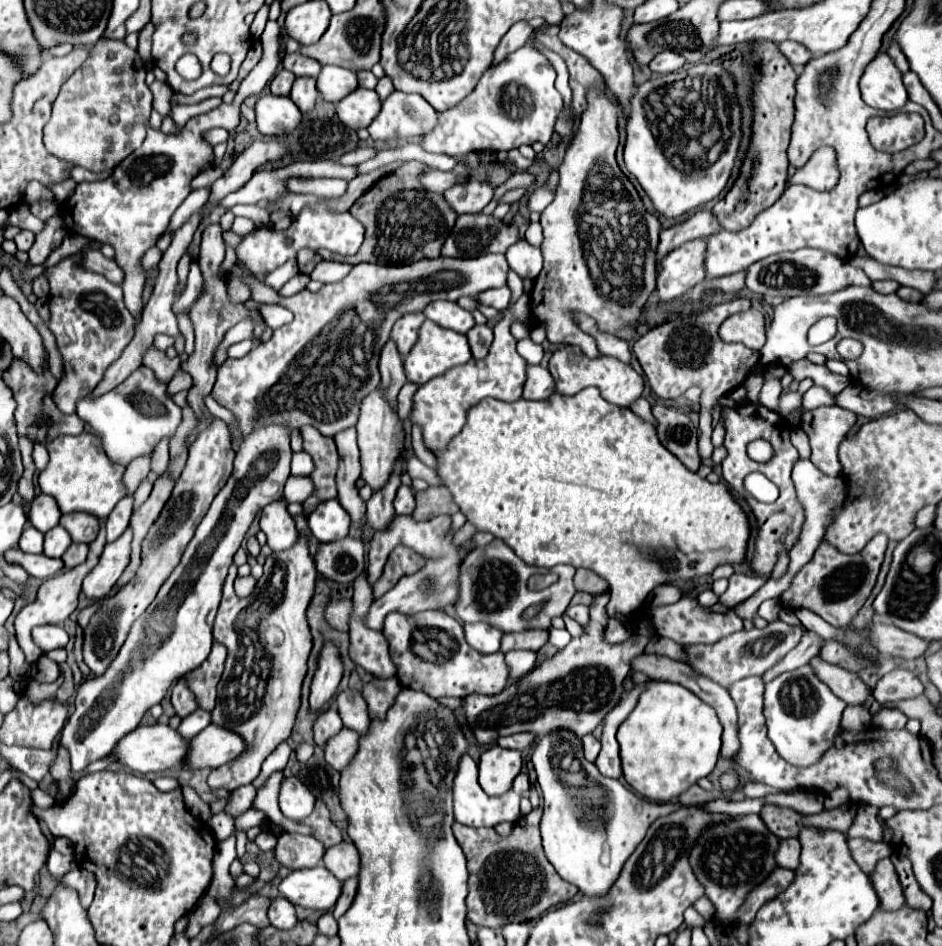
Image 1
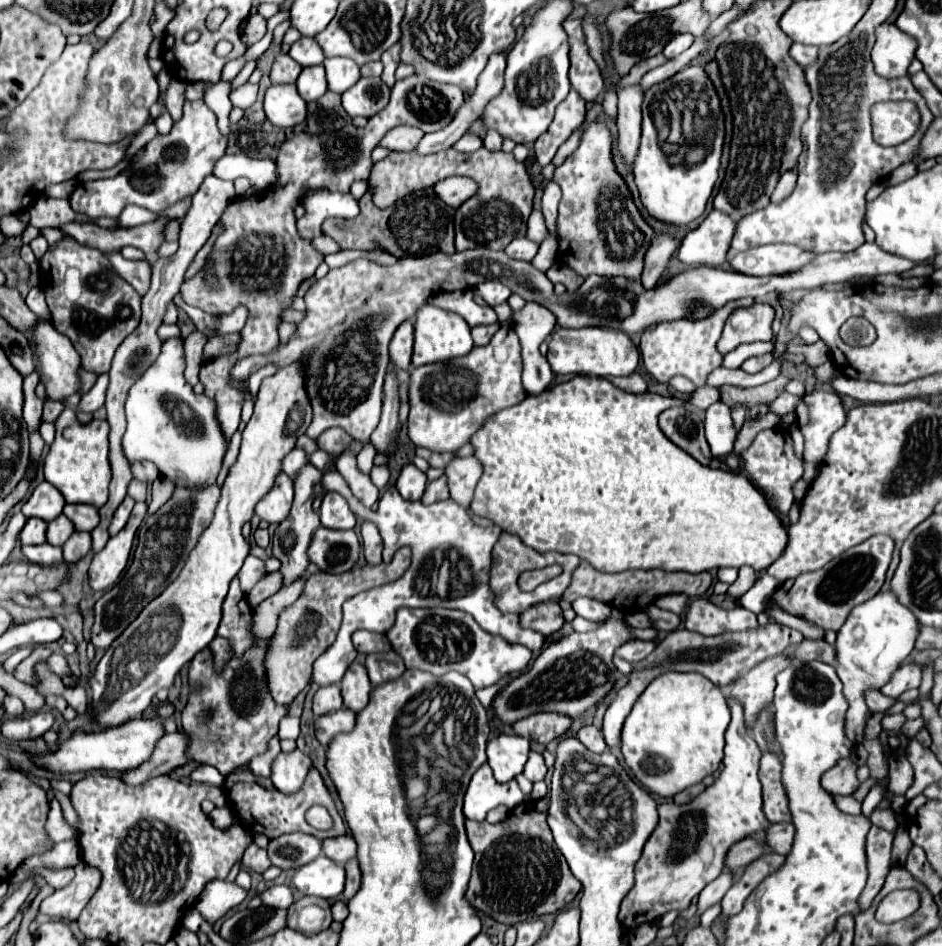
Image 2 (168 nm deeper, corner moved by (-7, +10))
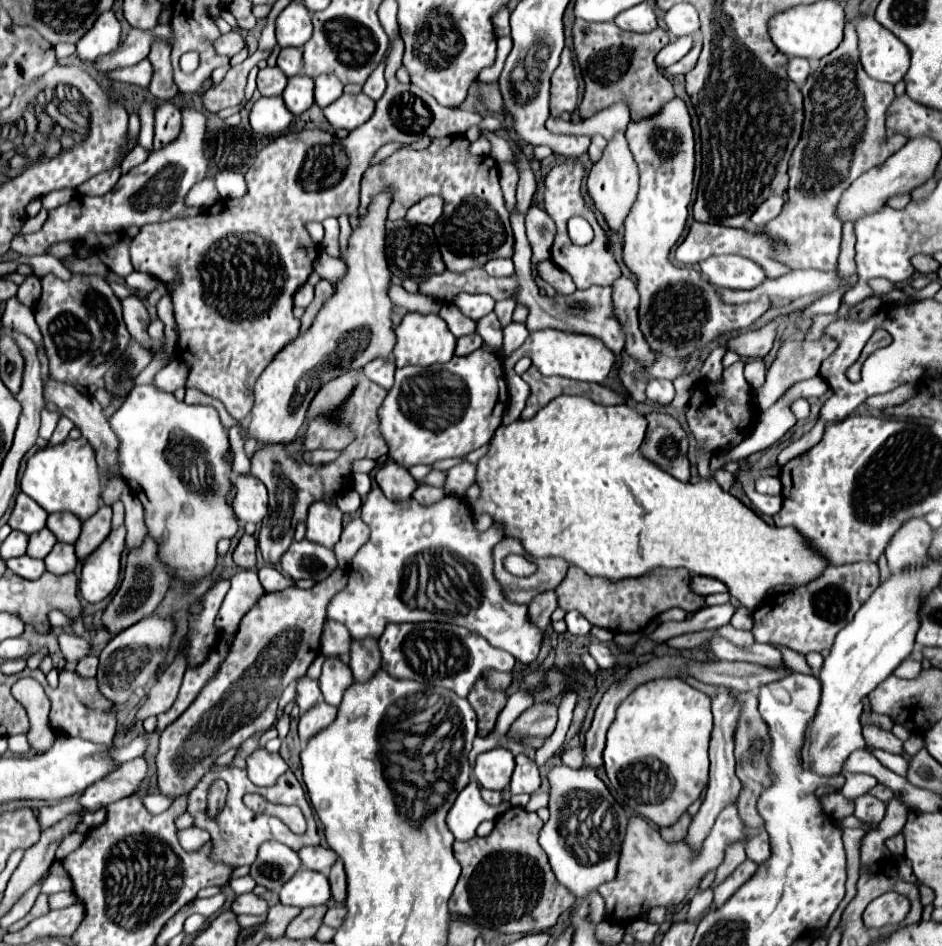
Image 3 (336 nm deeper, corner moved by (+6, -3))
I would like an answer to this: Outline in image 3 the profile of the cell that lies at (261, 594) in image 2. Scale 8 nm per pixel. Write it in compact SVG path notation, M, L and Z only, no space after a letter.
M336 569L328 579L316 583L312 589L284 589L276 593L264 593L258 603L242 617L238 635L234 637L230 655L222 663L220 671L208 685L202 689L198 699L160 735L160 751L156 757L158 765L158 785L160 791L172 799L178 795L186 795L196 787L196 783L212 769L212 759L222 755L224 751L242 745L248 737L258 731L266 731L278 721L278 701L282 689L298 677L306 673L312 661L320 655L320 637L326 621L326 607L330 599L348 585L348 571Z

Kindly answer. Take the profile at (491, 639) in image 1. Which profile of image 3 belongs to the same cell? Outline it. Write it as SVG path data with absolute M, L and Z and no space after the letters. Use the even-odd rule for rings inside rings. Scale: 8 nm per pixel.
M374 487L360 507L360 519L370 527L370 539L352 559L348 587L328 605L328 619L342 623L354 639L378 639L388 623L456 623L476 631L494 647L512 653L522 663L532 663L538 657L542 631L528 623L526 605L512 605L504 599L500 585L492 575L492 547L502 539L500 529L490 527L488 531L478 533L464 499L446 495L440 503L420 507L414 499L400 503L390 501L384 497L380 487ZM440 573L446 573L452 583L442 583Z

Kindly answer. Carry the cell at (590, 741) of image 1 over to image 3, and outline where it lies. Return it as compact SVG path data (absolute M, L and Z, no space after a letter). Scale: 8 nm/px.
M570 747L562 753L562 763L572 767L572 769L580 769L584 765L584 749L582 747Z

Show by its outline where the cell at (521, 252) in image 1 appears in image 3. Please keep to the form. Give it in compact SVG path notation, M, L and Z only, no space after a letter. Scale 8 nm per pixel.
M492 259L486 263L484 269L488 271L488 275L496 275L496 277L508 277L514 273L512 259Z

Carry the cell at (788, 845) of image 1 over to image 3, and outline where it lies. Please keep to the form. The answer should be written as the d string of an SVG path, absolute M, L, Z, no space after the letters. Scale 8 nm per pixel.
M766 831L758 833L758 835L752 835L746 843L746 857L754 863L764 863L768 861L768 857L772 855L772 849L770 849L770 837Z

